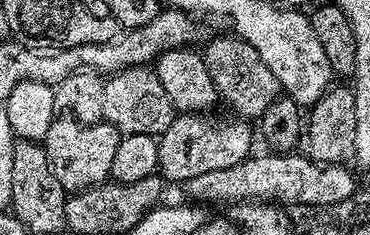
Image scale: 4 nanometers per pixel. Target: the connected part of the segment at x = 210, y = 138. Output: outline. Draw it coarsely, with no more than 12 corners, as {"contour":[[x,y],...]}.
{"contour":[[175,114],[158,139],[163,180],[251,158],[251,124],[241,117]]}

